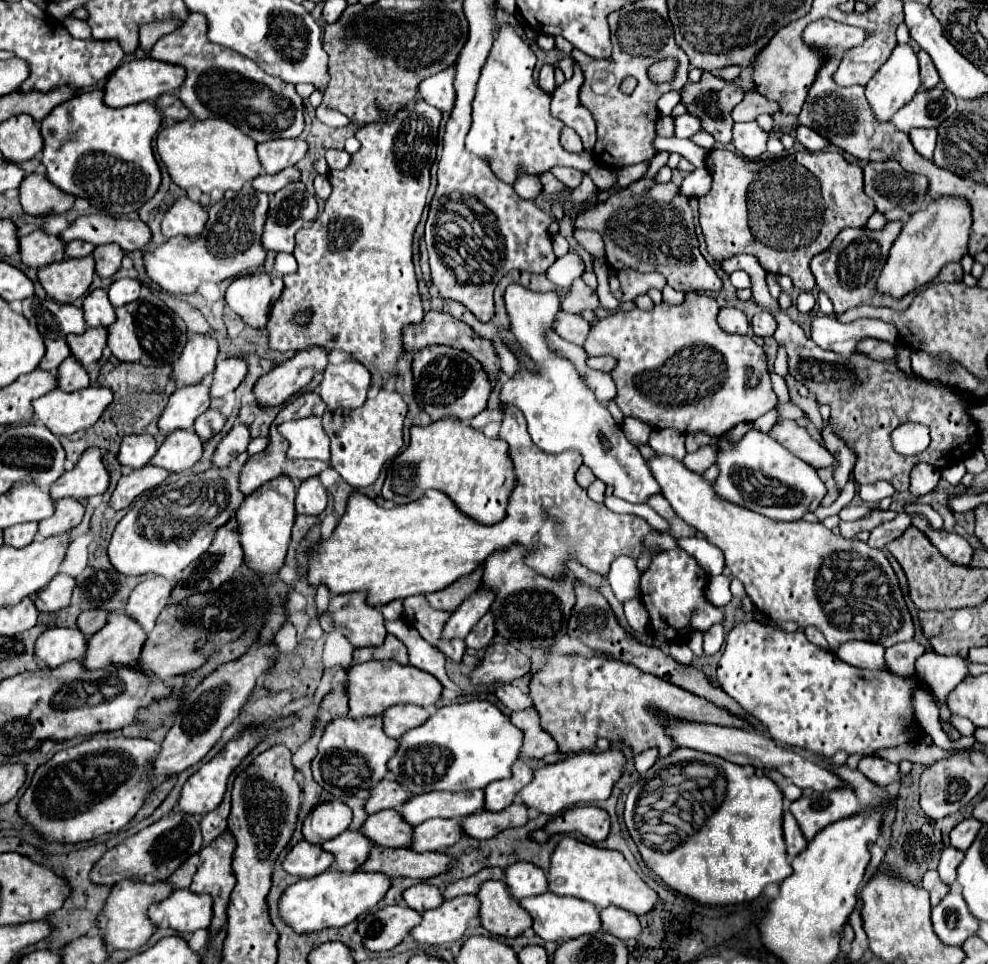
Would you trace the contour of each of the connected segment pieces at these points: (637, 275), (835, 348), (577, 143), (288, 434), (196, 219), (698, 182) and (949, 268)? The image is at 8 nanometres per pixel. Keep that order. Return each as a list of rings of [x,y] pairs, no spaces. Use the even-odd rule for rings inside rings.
[[[623,268],[617,272],[617,278],[621,282],[621,292],[623,292],[623,302],[629,302],[633,300],[635,296],[639,294],[645,294],[649,288],[657,288],[657,290],[663,290],[663,286],[667,284],[665,278],[657,272],[651,272],[651,274],[641,274],[641,272],[635,272],[635,270],[629,270],[629,268]]]
[[[815,316],[811,326],[811,338],[819,348],[849,358],[855,352],[857,342],[863,338],[877,338],[895,344],[897,330],[893,324],[883,320],[863,318],[851,324],[841,324],[835,316]]]
[[[565,128],[561,132],[561,144],[569,150],[569,152],[583,152],[583,146],[581,146],[581,138],[571,130],[571,128]]]
[[[321,416],[285,422],[279,430],[289,440],[289,458],[295,458],[295,448],[299,448],[301,458],[319,458],[329,462],[329,436],[323,432]]]
[[[183,196],[165,214],[161,222],[161,232],[165,238],[177,236],[177,234],[197,236],[203,230],[205,222],[207,222],[207,212],[201,208],[201,204]]]
[[[695,168],[679,186],[679,194],[687,198],[701,198],[711,188],[711,176],[703,168]]]
[[[949,263],[946,266],[944,266],[937,278],[934,282],[936,283],[955,283],[959,282],[961,280],[961,276],[963,276],[963,269],[960,265],[960,263]],[[955,277],[955,279],[954,279]]]

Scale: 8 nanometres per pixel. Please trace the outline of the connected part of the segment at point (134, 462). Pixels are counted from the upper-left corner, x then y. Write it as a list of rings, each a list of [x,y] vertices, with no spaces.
[[[131,434],[129,438],[123,438],[117,460],[121,466],[135,470],[135,468],[143,468],[155,452],[157,452],[157,440],[153,436]]]

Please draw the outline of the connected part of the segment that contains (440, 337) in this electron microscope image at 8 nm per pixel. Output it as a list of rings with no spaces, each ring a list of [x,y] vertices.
[[[427,312],[421,324],[411,324],[411,326],[407,326],[403,330],[403,340],[405,340],[405,350],[409,350],[409,352],[417,352],[417,350],[421,350],[425,346],[431,346],[431,344],[445,344],[445,346],[451,346],[451,348],[465,350],[473,358],[477,358],[481,362],[481,366],[487,372],[487,376],[489,376],[491,382],[499,382],[501,380],[501,364],[499,364],[493,340],[481,338],[465,322],[453,318],[447,312]]]

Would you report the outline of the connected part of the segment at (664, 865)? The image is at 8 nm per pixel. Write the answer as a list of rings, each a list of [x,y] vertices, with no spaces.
[[[679,748],[667,758],[661,758],[659,768],[671,766],[673,762],[717,762],[727,781],[725,798],[705,824],[671,852],[647,848],[639,838],[635,822],[627,816],[625,822],[629,834],[647,868],[653,870],[671,890],[705,906],[751,902],[769,882],[783,882],[791,874],[791,864],[787,862],[785,842],[781,836],[783,794],[777,784],[767,776],[755,776],[753,766],[739,766],[691,748]]]

